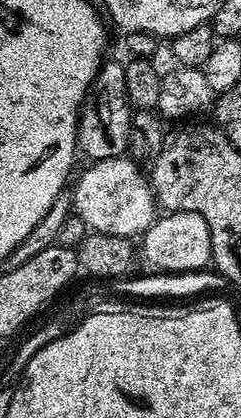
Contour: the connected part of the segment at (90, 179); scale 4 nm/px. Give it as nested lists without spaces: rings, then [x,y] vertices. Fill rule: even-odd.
[[[130,157],[96,159],[73,183],[73,211],[80,215],[92,232],[100,235],[142,236],[157,218],[155,193],[140,164]]]

